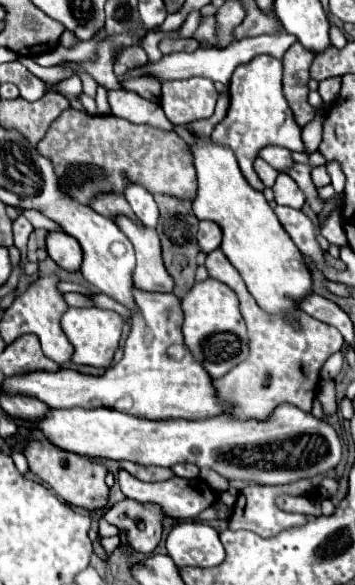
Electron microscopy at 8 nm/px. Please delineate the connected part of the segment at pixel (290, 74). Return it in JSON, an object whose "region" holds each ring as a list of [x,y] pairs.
{"region":[[[299,41],[293,43],[283,57],[283,95],[301,127],[305,127],[315,115],[315,109],[307,103],[309,67],[313,59],[315,55],[311,55],[311,51],[307,51]]]}

